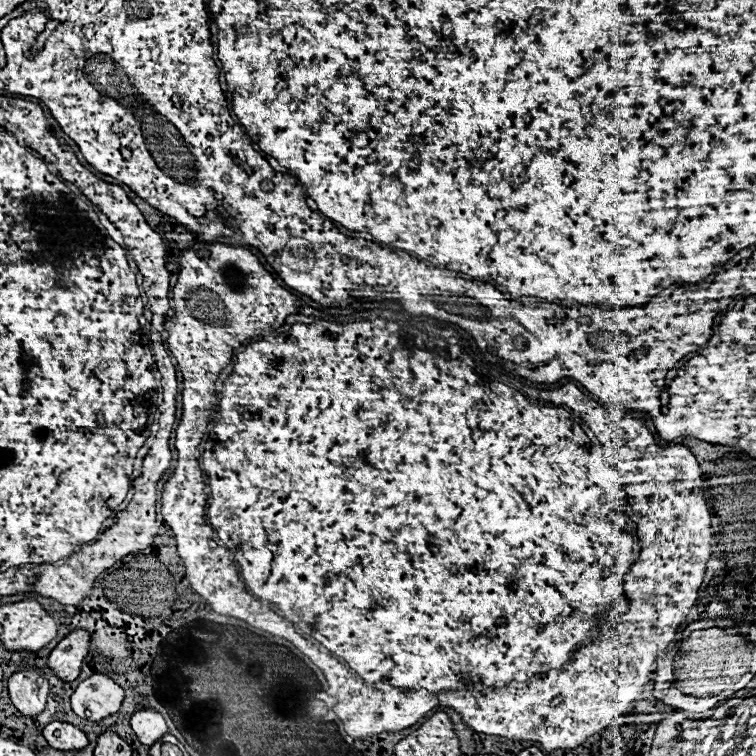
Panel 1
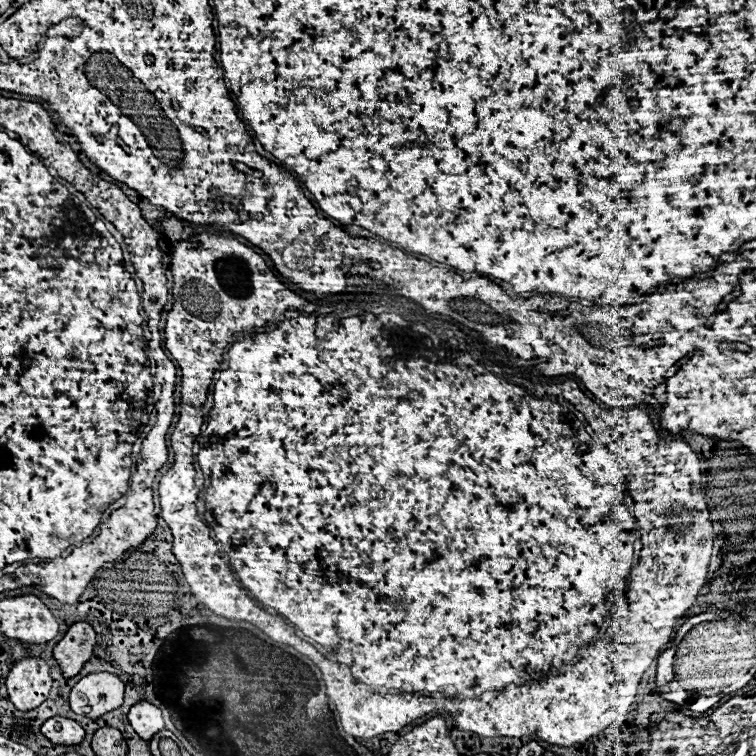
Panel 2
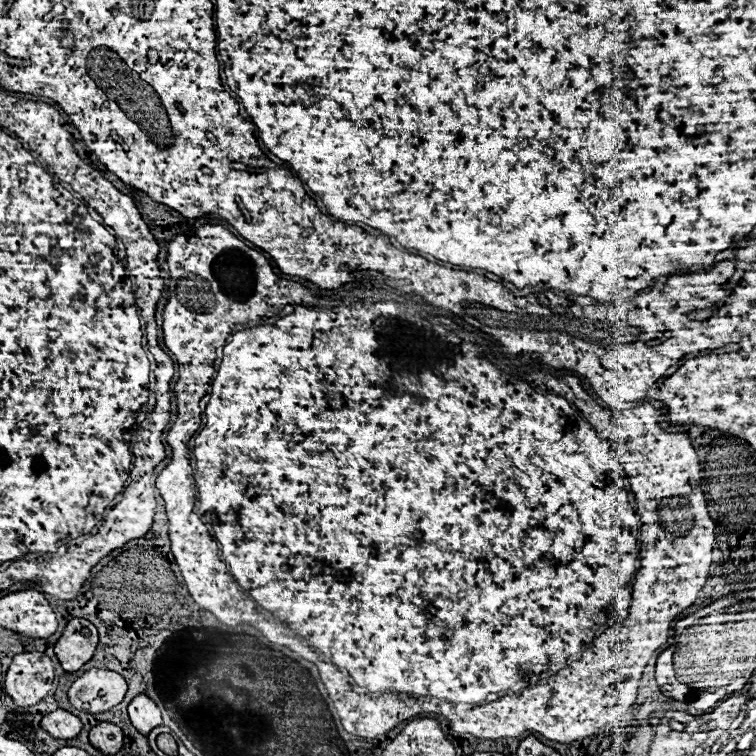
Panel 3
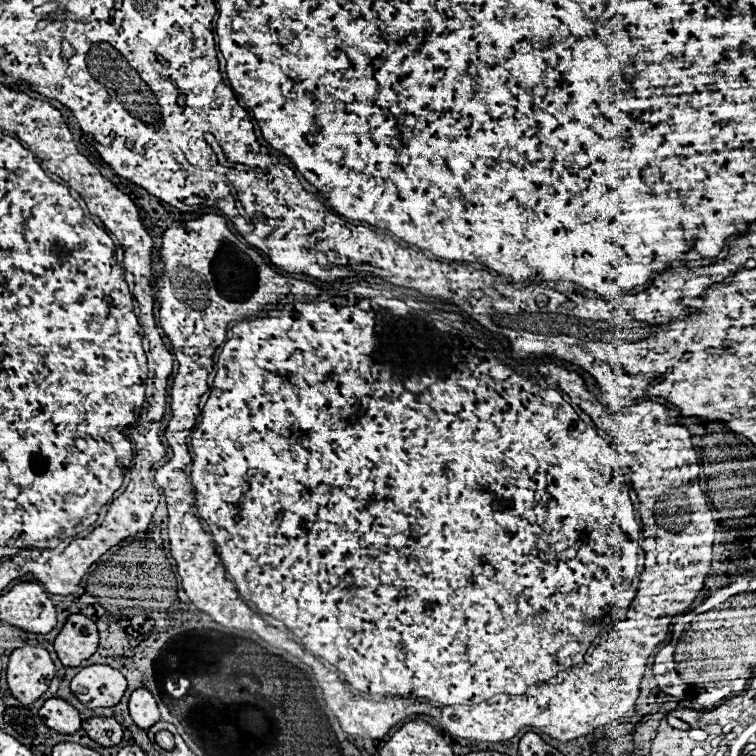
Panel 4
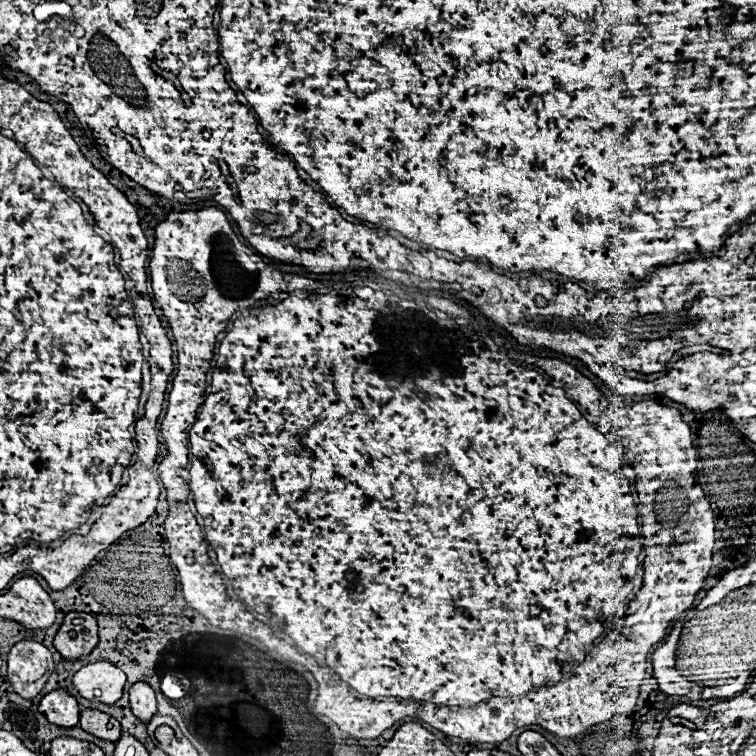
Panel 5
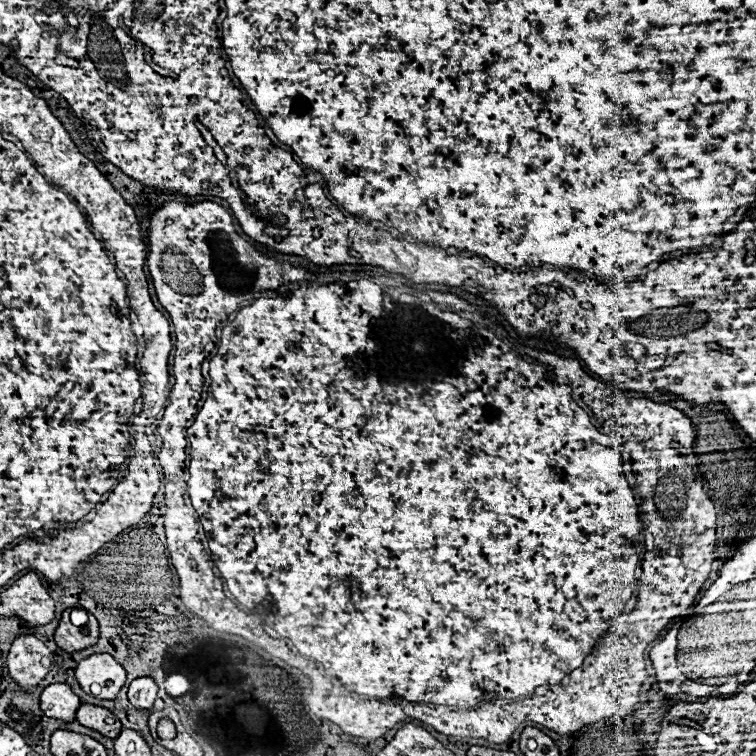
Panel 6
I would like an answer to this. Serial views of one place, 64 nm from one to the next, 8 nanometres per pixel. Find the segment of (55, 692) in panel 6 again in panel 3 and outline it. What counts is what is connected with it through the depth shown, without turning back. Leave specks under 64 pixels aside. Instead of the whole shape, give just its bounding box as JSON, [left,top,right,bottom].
[40,710,82,740]

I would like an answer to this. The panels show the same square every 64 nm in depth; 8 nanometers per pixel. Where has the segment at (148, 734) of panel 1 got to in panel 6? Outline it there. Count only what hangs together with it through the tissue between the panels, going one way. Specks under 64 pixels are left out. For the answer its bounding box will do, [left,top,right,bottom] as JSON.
[128,676,158,710]

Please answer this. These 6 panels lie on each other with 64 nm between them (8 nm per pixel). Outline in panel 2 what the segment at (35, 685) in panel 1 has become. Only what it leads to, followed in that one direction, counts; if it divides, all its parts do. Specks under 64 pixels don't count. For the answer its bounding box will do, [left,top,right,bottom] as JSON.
[6,658,50,710]

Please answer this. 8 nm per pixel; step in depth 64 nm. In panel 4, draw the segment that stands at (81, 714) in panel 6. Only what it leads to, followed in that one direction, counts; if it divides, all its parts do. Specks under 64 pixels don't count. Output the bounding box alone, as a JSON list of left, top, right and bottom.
[82,716,122,748]

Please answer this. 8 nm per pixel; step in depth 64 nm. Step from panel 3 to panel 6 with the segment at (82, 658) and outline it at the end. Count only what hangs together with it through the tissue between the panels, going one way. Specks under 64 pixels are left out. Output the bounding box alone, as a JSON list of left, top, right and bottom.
[54,608,98,654]

